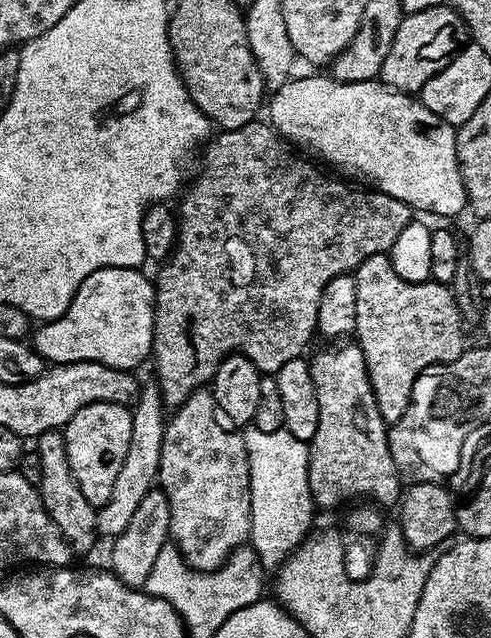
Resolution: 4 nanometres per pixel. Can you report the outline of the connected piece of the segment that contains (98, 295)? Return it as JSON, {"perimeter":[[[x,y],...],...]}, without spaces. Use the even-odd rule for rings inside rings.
{"perimeter":[[[106,267],[89,273],[77,289],[69,309],[59,319],[36,326],[33,331],[33,346],[44,361],[51,365],[97,361],[118,371],[134,372],[138,363],[148,362],[155,341],[155,285],[137,267]]]}

